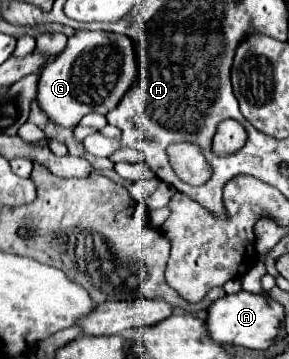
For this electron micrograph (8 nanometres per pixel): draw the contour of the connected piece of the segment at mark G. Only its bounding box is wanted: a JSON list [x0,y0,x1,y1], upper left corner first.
[36,31,136,127]

